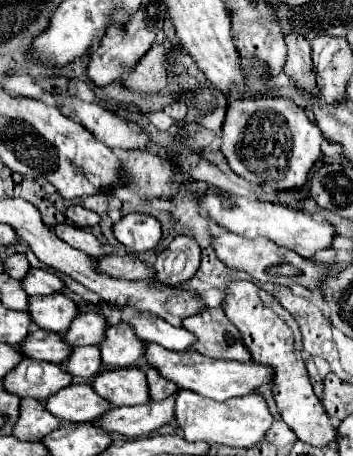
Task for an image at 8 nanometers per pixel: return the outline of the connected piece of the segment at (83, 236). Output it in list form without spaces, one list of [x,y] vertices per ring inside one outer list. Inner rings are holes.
[[[57,225],[53,227],[53,233],[63,239],[65,243],[69,243],[71,247],[87,253],[89,257],[105,257],[111,255],[115,249],[109,245],[103,245],[95,235],[79,229],[79,227],[71,227],[71,225]]]

